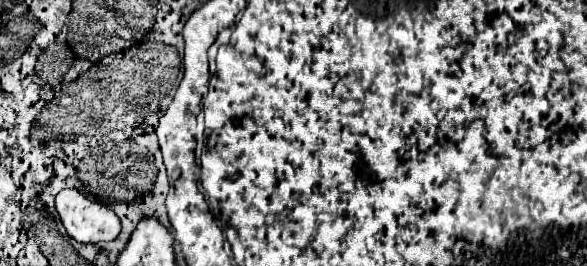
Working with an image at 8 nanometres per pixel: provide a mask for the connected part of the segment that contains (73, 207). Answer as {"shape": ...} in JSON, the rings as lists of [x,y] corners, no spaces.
{"shape":[[[62,190],[56,196],[56,212],[62,218],[62,224],[68,232],[68,236],[78,242],[86,242],[86,244],[88,242],[108,242],[120,234],[120,220],[114,214],[114,210],[100,202],[92,202],[78,190]]]}

